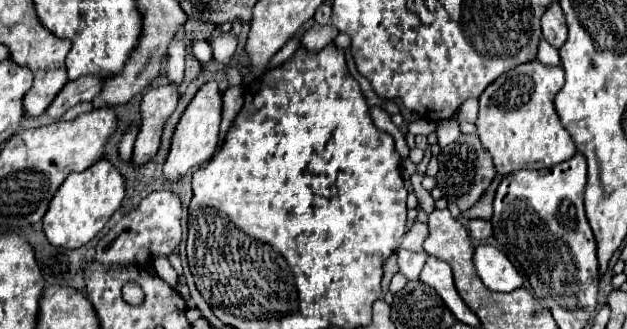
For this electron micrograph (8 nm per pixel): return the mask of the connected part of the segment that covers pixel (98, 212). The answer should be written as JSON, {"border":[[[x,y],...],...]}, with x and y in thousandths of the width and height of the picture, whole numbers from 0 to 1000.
{"border":[[[161,480],[145,511],[132,523],[113,523],[104,553],[88,584],[78,614],[78,638],[69,657],[72,717],[85,736],[85,748],[126,754],[139,742],[177,663],[177,650],[193,626],[199,602],[199,541],[187,505],[180,505],[171,480]]]}

